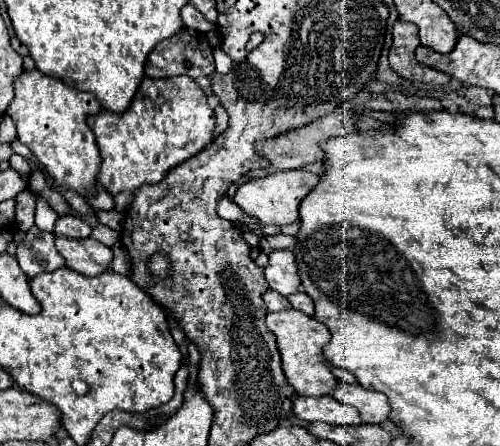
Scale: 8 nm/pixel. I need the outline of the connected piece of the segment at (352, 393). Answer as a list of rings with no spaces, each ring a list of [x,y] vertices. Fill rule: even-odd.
[[[340,381],[336,391],[340,391],[340,393],[334,393],[336,399],[340,399],[342,403],[358,409],[362,423],[380,425],[390,415],[388,397],[384,393],[370,391],[370,389],[364,389],[360,385],[356,385],[356,383],[344,383],[344,381]]]

